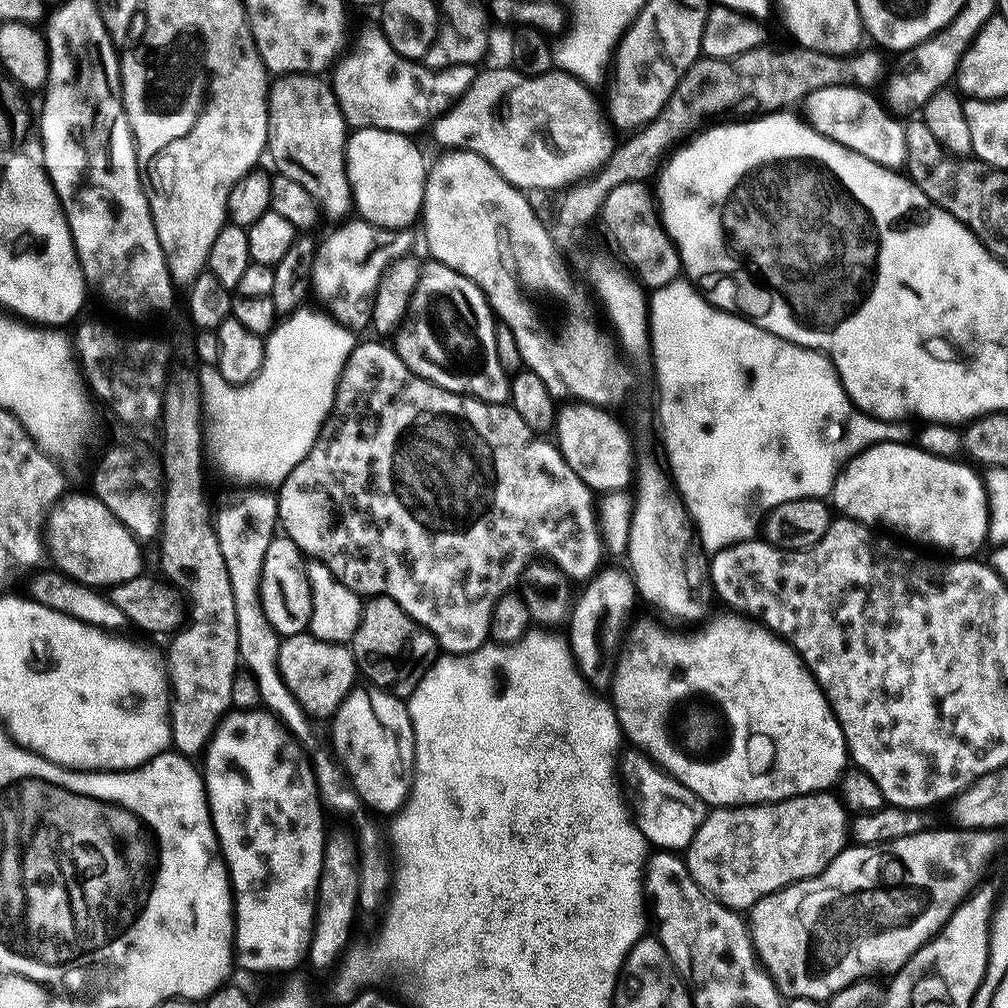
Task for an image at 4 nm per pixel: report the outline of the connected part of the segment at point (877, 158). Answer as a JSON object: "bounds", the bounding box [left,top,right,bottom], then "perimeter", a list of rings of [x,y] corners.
{"bounds":[802,85,906,169],"perimeter":[[[849,85],[826,86],[822,90],[814,90],[802,102],[803,119],[818,134],[862,154],[862,158],[870,158],[870,162],[878,162],[878,166],[903,169],[906,164],[906,142],[904,138],[904,124],[881,101],[872,97],[871,91]]]}

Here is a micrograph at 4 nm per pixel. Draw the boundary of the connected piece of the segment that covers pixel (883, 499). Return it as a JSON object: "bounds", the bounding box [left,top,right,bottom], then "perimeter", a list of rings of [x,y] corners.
{"bounds":[830,443,988,557],"perimeter":[[[911,443],[875,444],[859,452],[836,475],[836,481],[830,493],[831,507],[841,517],[857,520],[860,524],[880,526],[876,524],[884,523],[886,527],[893,528],[893,530],[888,529],[893,533],[901,532],[896,534],[903,537],[905,541],[915,542],[917,545],[937,544],[944,551],[941,553],[949,557],[975,557],[976,551],[985,546],[988,539],[987,494],[984,492],[981,475],[958,462],[954,458],[938,457],[925,452],[923,448],[913,446]]]}

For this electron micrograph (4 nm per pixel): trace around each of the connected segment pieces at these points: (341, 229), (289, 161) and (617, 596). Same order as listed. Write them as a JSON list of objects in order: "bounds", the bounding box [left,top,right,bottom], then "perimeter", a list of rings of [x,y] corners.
[{"bounds":[312,218,390,334],"perimeter":[[[348,218],[337,224],[340,225],[316,245],[316,257],[312,263],[312,292],[324,303],[322,308],[328,316],[341,327],[359,334],[372,323],[378,282],[390,263],[390,255],[376,241],[382,232],[373,224],[359,218]]]},{"bounds":[267,74,352,218],"perimeter":[[[297,74],[294,76],[278,76],[271,81],[268,89],[268,147],[267,155],[272,155],[272,164],[276,167],[275,171],[286,178],[294,178],[294,182],[298,182],[298,186],[302,186],[302,190],[306,190],[306,194],[310,194],[310,198],[314,198],[320,206],[320,211],[325,217],[340,216],[336,218],[344,218],[349,215],[352,203],[352,187],[348,184],[348,171],[346,170],[346,162],[344,161],[344,147],[348,145],[350,129],[344,122],[344,115],[338,106],[336,96],[332,93],[332,85],[327,79],[321,78],[316,74]]]},{"bounds":[566,566,638,690],"perimeter":[[[604,566],[583,588],[584,593],[571,605],[570,619],[566,624],[566,639],[572,645],[572,656],[576,659],[576,667],[581,674],[587,678],[589,684],[604,690],[611,685],[612,674],[616,671],[616,657],[629,623],[628,615],[631,614],[632,607],[638,604],[636,582],[631,571],[624,569],[623,572],[620,568]]]}]

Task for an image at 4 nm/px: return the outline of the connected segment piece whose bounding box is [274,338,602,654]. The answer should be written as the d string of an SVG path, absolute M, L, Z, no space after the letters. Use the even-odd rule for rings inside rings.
M371 338L365 344L357 343L344 364L340 381L336 387L336 397L332 403L332 413L320 428L314 446L290 470L290 474L279 485L280 501L274 504L278 513L278 524L283 535L289 536L305 557L317 564L324 564L350 590L362 598L389 596L410 614L430 634L434 634L437 645L445 653L459 654L481 648L492 631L492 615L498 598L517 587L516 579L525 575L530 561L539 552L545 552L554 561L555 567L573 581L584 582L601 567L602 543L597 527L597 509L594 507L594 493L586 487L582 478L570 470L559 447L551 439L537 434L533 428L522 422L522 414L512 408L511 403L487 404L459 392L451 392L432 384L426 378L414 374L402 362L395 347L388 348L379 339Z

